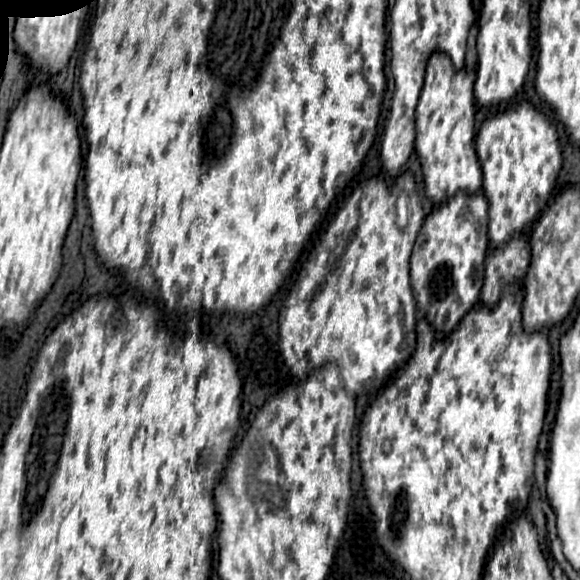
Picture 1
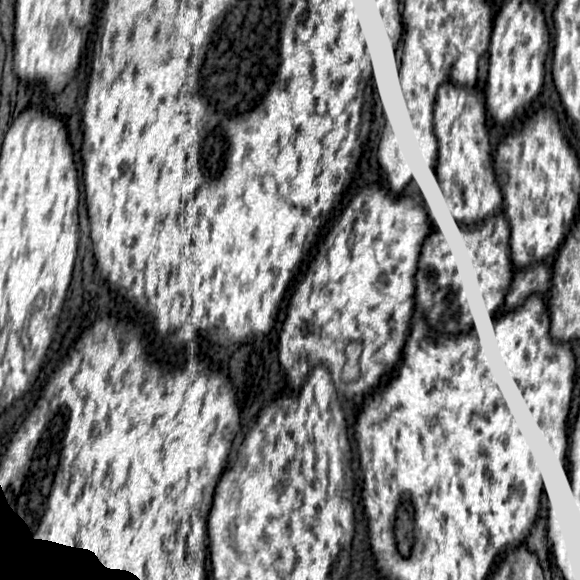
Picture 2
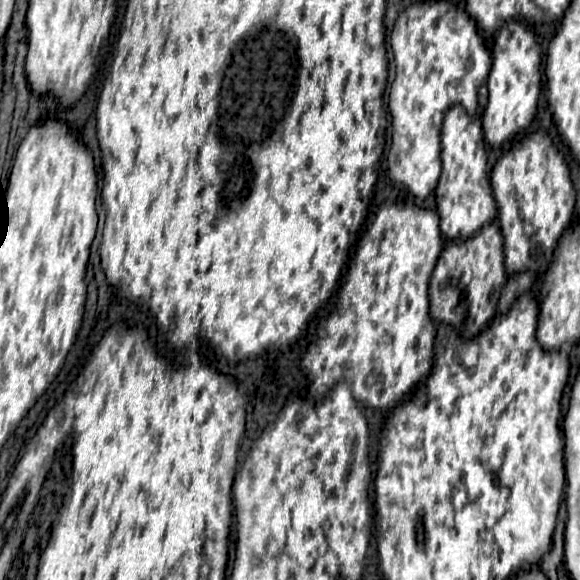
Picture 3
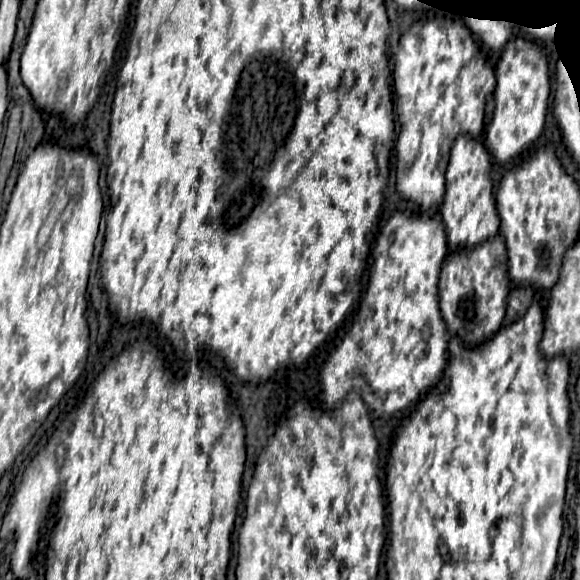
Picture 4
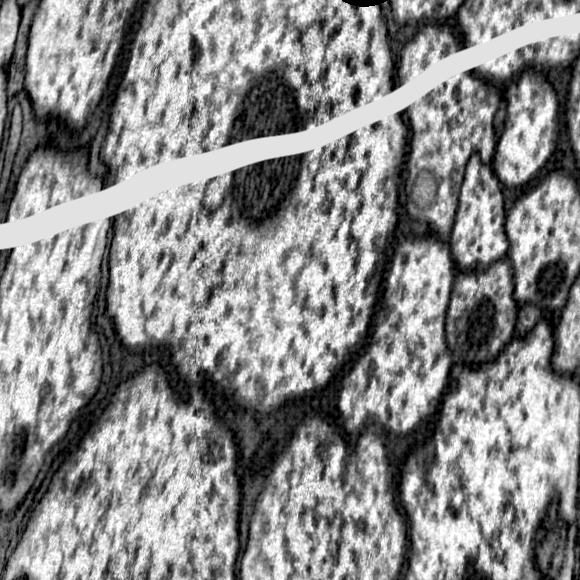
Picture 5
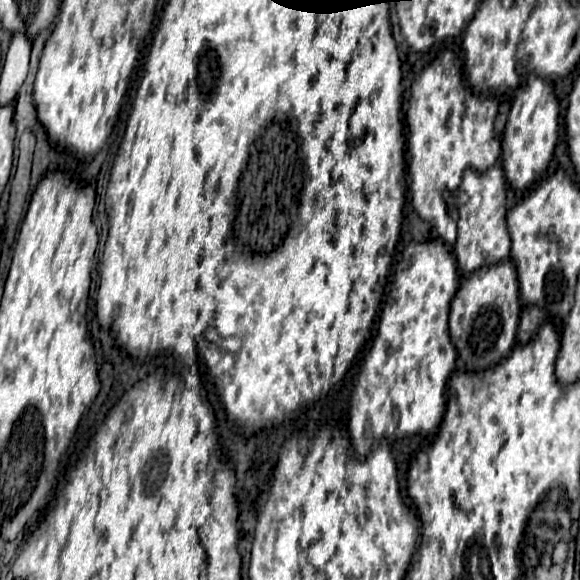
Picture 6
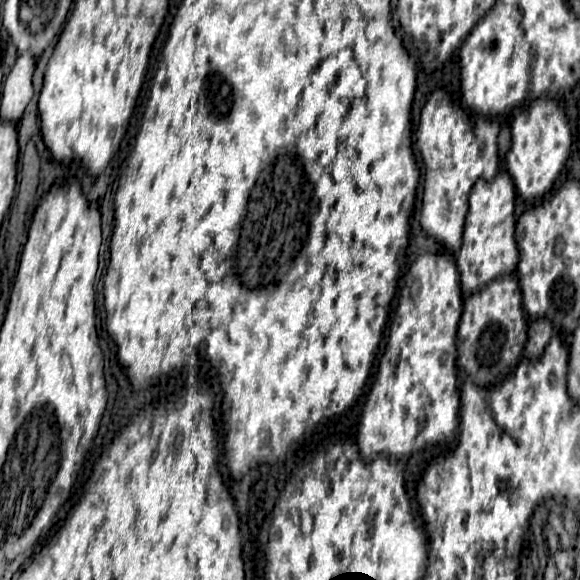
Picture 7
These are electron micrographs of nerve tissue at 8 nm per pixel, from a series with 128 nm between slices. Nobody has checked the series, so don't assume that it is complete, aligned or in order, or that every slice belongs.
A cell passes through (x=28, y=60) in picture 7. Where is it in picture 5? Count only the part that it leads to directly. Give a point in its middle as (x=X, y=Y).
(x=5, y=27)

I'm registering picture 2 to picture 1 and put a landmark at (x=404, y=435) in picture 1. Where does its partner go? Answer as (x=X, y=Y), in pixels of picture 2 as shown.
(x=392, y=435)

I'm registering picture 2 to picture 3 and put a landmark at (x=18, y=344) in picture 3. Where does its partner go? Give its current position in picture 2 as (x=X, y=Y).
(x=9, y=353)

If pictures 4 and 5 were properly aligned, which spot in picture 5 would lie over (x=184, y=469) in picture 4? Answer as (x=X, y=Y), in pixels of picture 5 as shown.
(x=187, y=477)

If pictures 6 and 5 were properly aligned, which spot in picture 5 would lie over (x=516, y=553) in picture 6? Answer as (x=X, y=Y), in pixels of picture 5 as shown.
(x=521, y=567)

